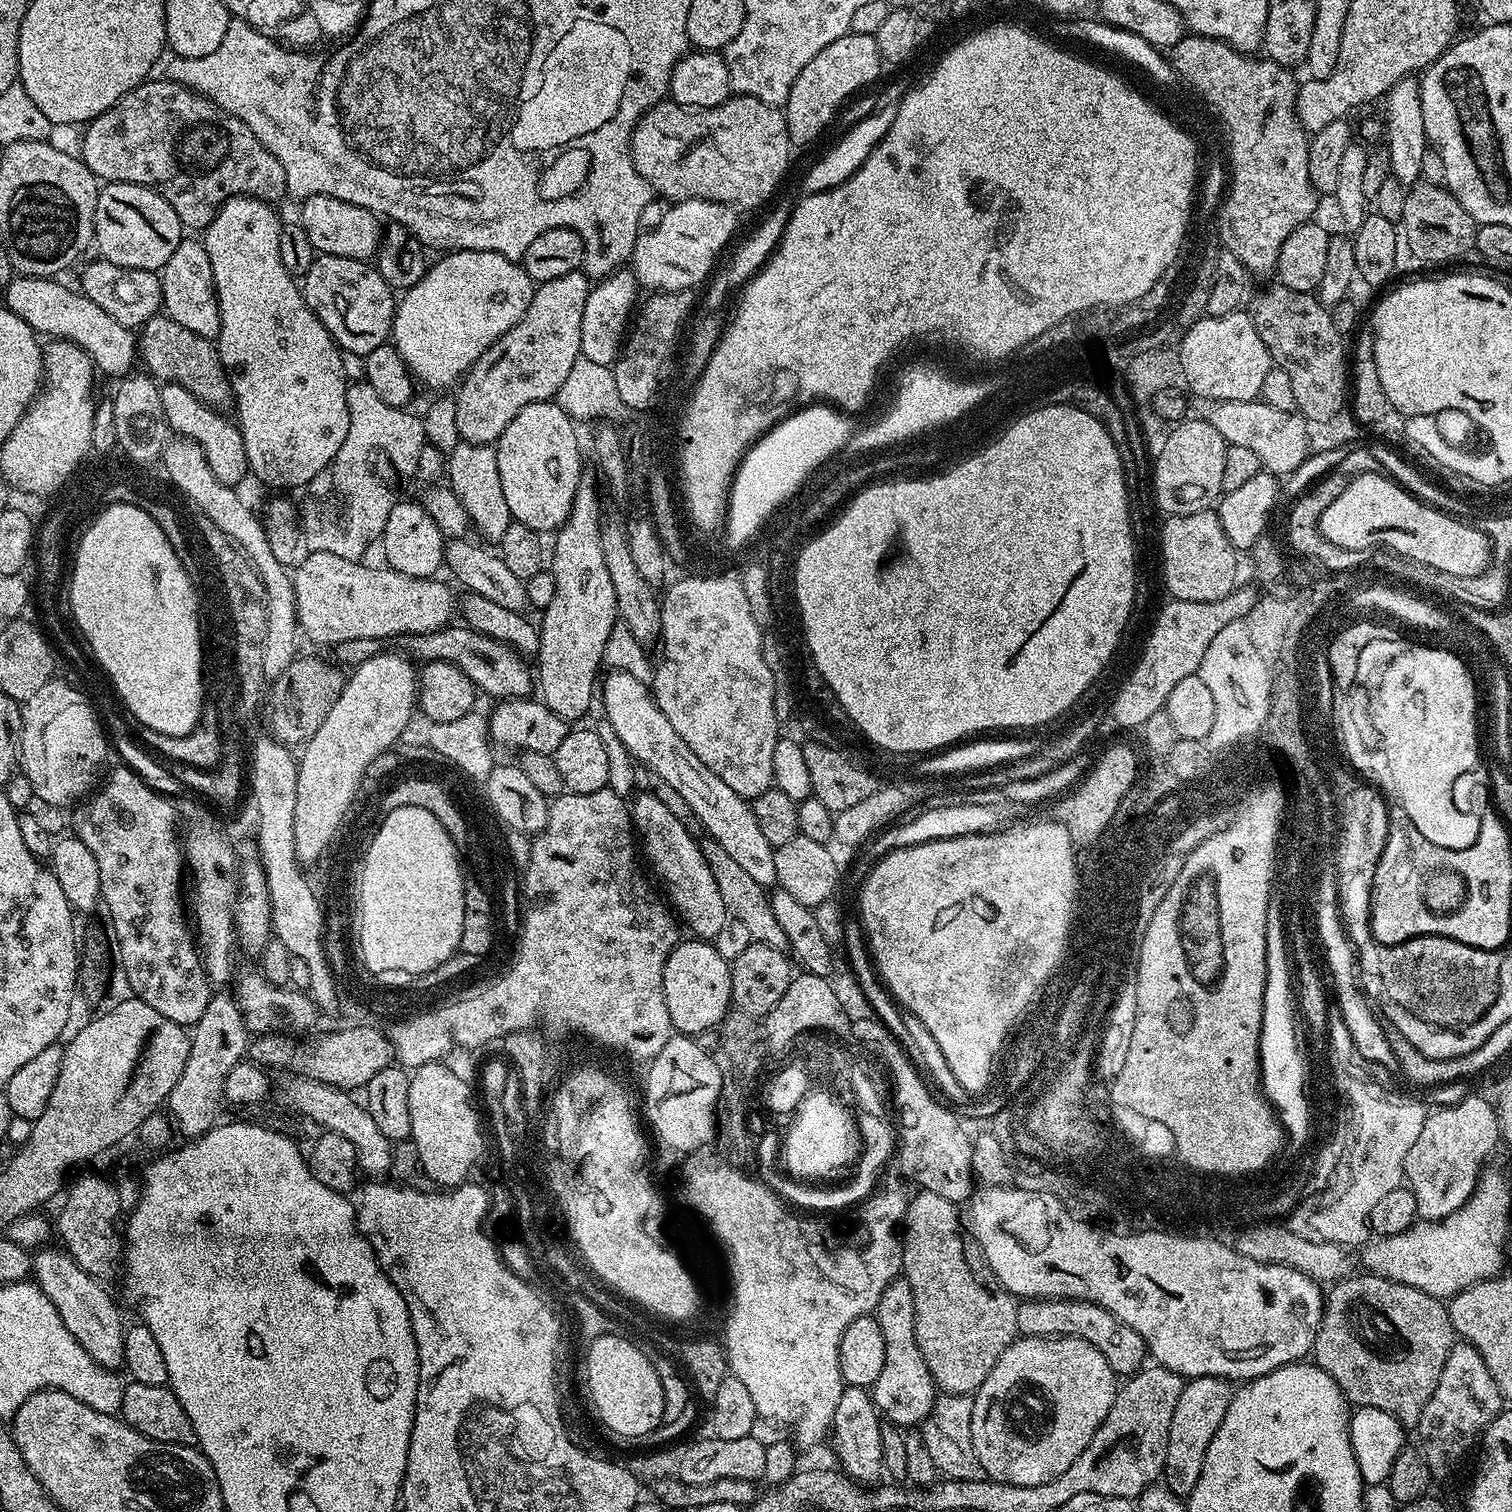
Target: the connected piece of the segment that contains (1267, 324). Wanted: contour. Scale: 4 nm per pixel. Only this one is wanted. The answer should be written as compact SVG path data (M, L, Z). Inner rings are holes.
M1275 286L1276 288L1268 288L1265 292L1260 292L1252 300L1252 308L1250 307L1250 315L1254 326L1258 330L1258 338L1262 338L1262 342L1268 348L1269 354L1272 356L1275 367L1286 370L1286 374L1290 374L1290 383L1294 385L1294 402L1296 403L1296 412L1303 416L1306 421L1311 422L1313 425L1321 424L1321 426L1327 425L1328 420L1334 418L1338 411L1338 405L1336 405L1336 378L1347 379L1350 374L1350 360L1346 355L1346 348L1344 352L1345 337L1341 335L1334 326L1334 318L1331 311L1317 299L1313 293L1299 292L1298 290L1290 290L1283 286Z

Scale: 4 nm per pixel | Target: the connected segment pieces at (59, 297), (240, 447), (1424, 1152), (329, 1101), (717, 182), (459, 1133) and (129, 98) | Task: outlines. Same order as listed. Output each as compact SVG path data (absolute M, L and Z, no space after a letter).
M17 275L8 284L8 289L2 293L3 307L9 308L14 314L18 314L18 318L22 318L22 322L26 322L32 331L41 337L73 340L79 348L86 350L86 354L91 357L93 365L99 371L101 368L106 375L116 376L115 378L129 375L133 371L132 359L135 361L138 356L137 333L131 328L122 326L122 322L118 322L118 318L110 318L110 314L106 314L106 310L102 310L102 306L98 306L98 302L90 302L90 298L85 296L83 291L77 290L75 287L73 287L74 289L67 288L66 285L59 284L60 282L59 279L47 276Z
M164 384L160 389L162 394L162 410L166 410L168 427L176 436L184 436L187 440L198 442L206 454L206 462L210 462L210 470L218 478L218 482L239 485L243 476L249 475L248 459L246 458L246 446L242 442L242 434L239 427L231 419L220 416L217 409L209 404L203 404L190 390L186 390L177 384Z
M1469 1094L1454 1106L1429 1111L1418 1142L1410 1146L1404 1163L1406 1186L1414 1194L1414 1202L1418 1202L1417 1217L1441 1220L1458 1211L1474 1194L1483 1164L1501 1140L1500 1118L1492 1100Z
M284 1074L280 1080L280 1096L292 1108L297 1108L308 1120L321 1124L321 1129L329 1132L337 1132L342 1138L346 1138L354 1146L356 1162L361 1173L368 1178L384 1178L388 1167L392 1164L393 1141L378 1130L374 1118L370 1118L367 1107L359 1099L356 1100L351 1091L335 1088L329 1084L323 1084L317 1080L311 1080L308 1076Z
M735 94L713 108L683 108L671 102L658 103L640 117L632 131L632 161L638 174L646 178L657 197L665 196L668 202L713 200L740 210L756 208L775 194L780 179L788 172L792 151L794 145L788 137L783 111L758 98Z
M439 1062L424 1064L410 1076L410 1140L416 1143L416 1156L425 1174L436 1183L433 1185L448 1190L471 1177L468 1175L480 1151L486 1146L486 1136L474 1135L474 1117L470 1106L474 1092L468 1089L463 1078L459 1071Z
M149 78L130 90L110 110L89 120L83 129L84 141L80 144L79 159L104 182L141 184L152 188L178 214L185 229L203 230L218 214L218 210L235 196L253 196L255 200L277 202L285 199L288 191L286 170L258 138L238 118L226 114L211 100L191 92L186 86L167 78Z

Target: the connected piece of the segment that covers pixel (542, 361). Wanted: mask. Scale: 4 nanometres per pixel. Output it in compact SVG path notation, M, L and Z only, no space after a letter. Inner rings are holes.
M583 271L562 274L562 278L554 278L539 285L532 293L526 314L522 314L519 322L501 340L491 344L482 358L478 358L478 362L464 373L454 392L457 434L463 443L495 445L502 430L514 422L514 414L518 414L518 410L526 410L526 406L543 400L551 401L555 397L567 374L573 369L575 360L581 356L582 310L586 310L589 291L590 280Z

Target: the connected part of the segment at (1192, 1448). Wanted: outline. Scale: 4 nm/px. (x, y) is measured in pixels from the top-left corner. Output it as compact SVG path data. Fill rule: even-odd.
M1193 1376L1185 1383L1178 1397L1178 1406L1174 1406L1174 1418L1170 1418L1170 1434L1166 1442L1166 1462L1162 1483L1175 1496L1187 1498L1198 1486L1198 1474L1202 1474L1202 1462L1206 1450L1222 1426L1222 1418L1232 1401L1234 1388L1221 1376Z

